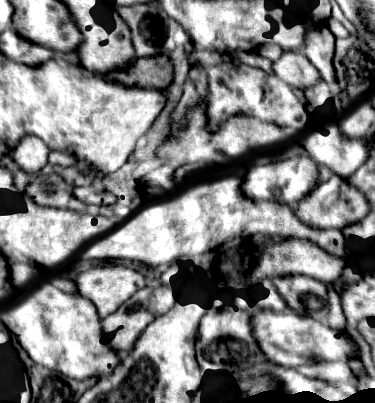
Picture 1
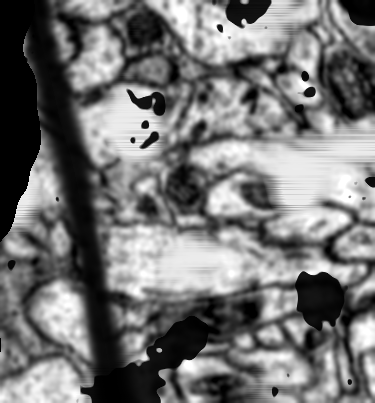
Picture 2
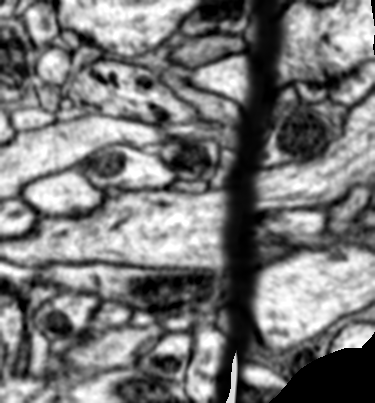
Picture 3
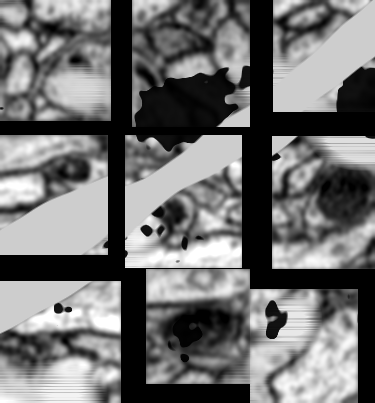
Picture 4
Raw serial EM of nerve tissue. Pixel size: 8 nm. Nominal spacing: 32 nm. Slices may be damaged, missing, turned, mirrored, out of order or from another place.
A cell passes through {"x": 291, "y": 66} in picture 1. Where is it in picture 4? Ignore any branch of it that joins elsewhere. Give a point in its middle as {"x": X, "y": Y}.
{"x": 21, "y": 74}

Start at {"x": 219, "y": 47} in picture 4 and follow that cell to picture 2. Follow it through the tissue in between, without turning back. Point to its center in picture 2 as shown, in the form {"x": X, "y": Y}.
{"x": 97, "y": 68}

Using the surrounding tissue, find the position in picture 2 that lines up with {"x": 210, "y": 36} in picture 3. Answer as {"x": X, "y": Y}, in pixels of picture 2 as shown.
{"x": 153, "y": 55}

